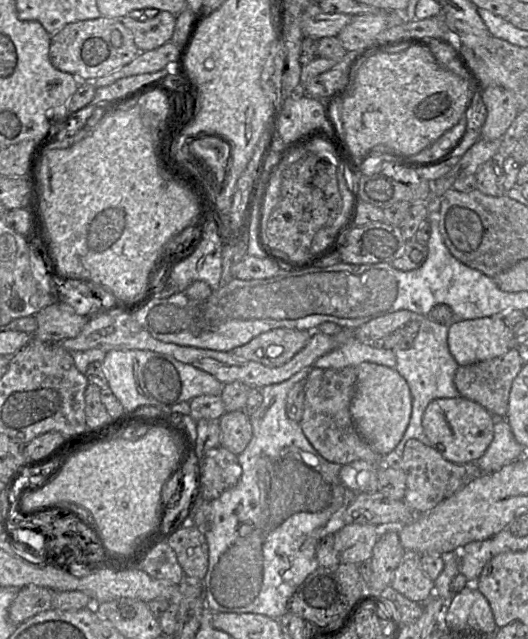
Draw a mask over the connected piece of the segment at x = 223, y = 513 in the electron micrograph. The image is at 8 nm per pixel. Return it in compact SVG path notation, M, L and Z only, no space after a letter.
M303 368L284 382L271 384L260 389L263 397L262 404L256 412L249 416L253 436L244 451L238 455L238 461L242 467L240 480L235 486L224 491L218 498L210 501L211 512L209 513L209 522L207 527L203 529L209 546L208 570L203 581L206 591L206 602L213 612L256 613L279 619L288 612L288 603L297 588L309 574L319 567L316 558L316 547L319 541L329 534L336 534L346 525L344 515L356 493L342 483L339 477L339 470L342 465L331 463L322 457L306 438L300 424L291 420L286 413L288 392L294 384L307 379L310 370L311 368Z

